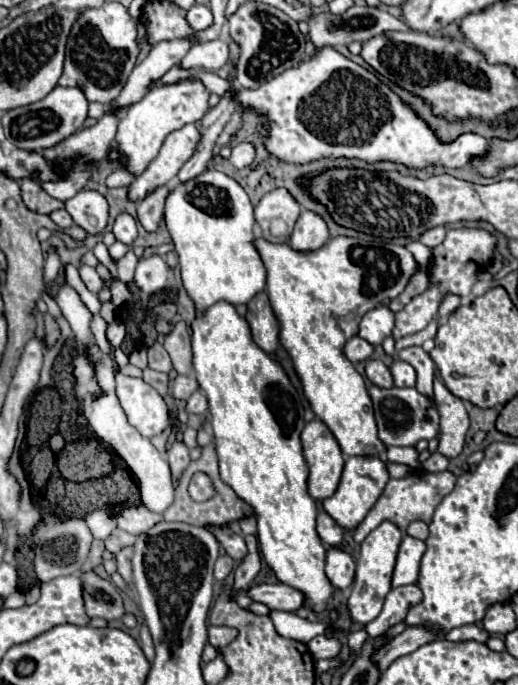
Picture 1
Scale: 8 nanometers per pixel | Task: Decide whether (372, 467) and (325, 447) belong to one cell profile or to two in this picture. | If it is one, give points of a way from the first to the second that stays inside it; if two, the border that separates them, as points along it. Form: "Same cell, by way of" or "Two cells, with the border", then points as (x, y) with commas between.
Two cells, with the border (319, 503), (321, 501), (324, 501), (326, 498), (333, 496), (334, 492), (336, 492), (336, 490), (338, 489), (346, 458)

